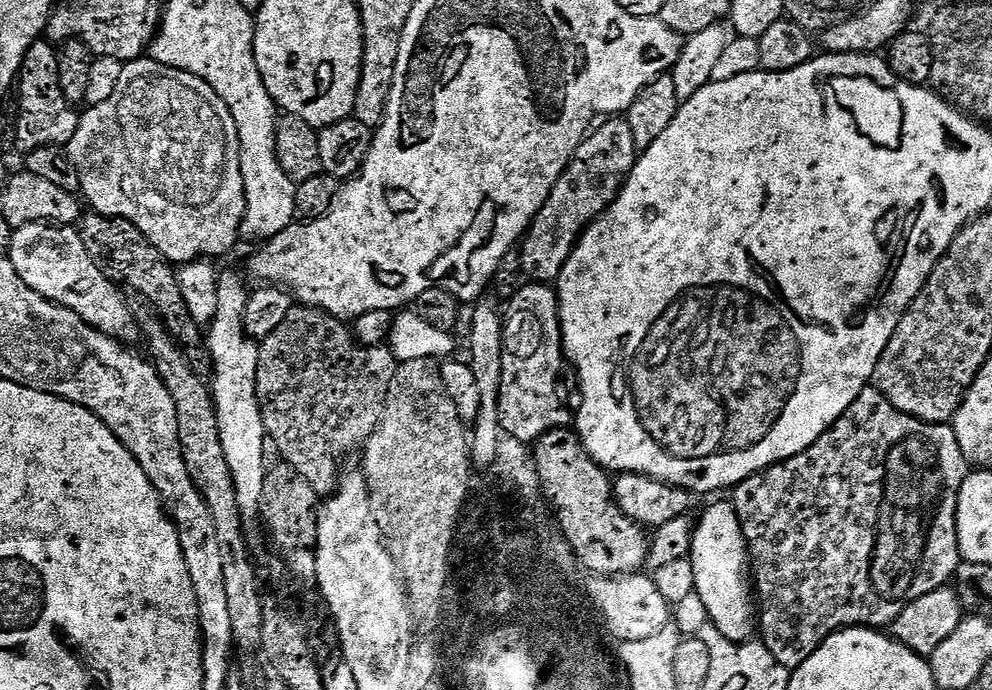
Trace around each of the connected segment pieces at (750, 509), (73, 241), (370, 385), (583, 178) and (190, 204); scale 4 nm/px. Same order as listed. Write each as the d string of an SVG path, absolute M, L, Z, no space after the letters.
M869 386L861 390L856 401L809 448L794 454L789 460L780 460L737 484L730 500L736 505L736 513L744 531L744 543L748 545L751 575L752 572L756 575L754 592L758 597L758 632L759 635L761 632L762 641L770 650L770 654L778 658L782 666L794 670L799 664L806 662L806 658L810 658L810 654L818 650L818 646L822 646L827 636L834 635L842 628L867 626L880 630L891 625L903 609L900 606L900 596L904 596L904 588L908 588L908 580L912 580L912 564L916 564L916 556L920 556L920 540L930 538L930 528L934 528L934 522L938 524L940 522L946 524L946 520L957 522L959 492L969 473L970 465L962 454L962 446L958 446L956 429L951 423L928 424L924 420L919 420L916 416L898 410L882 395L879 388Z
M32 221L13 229L6 253L14 270L32 290L48 301L73 310L88 325L123 344L141 339L135 313L129 308L121 287L90 258L79 231L71 225L54 225L48 221Z
M293 306L290 314L286 314L286 318L278 326L278 330L274 330L274 334L270 334L265 340L259 341L257 366L257 400L260 403L262 422L267 432L267 439L270 441L271 447L276 447L280 451L279 459L285 464L294 466L294 470L298 470L298 474L302 474L302 478L306 478L306 482L310 482L310 486L314 486L317 497L327 498L336 491L338 481L342 475L342 467L340 468L340 459L347 452L356 452L360 448L357 441L367 436L368 429L372 428L372 424L376 423L377 412L380 412L380 400L384 396L384 390L387 388L388 379L392 376L393 363L397 360L396 355L392 353L391 348L387 346L369 346L361 344L356 339L353 329L348 328L343 319L339 316L331 316L330 313L324 312L320 308L310 308L307 306Z
M608 118L601 124L604 125L601 128L593 127L580 143L566 170L550 190L542 210L538 210L528 231L524 233L518 253L520 268L528 275L529 281L546 285L559 281L580 235L603 212L608 211L634 170L638 149L627 119Z
M151 58L127 61L119 72L113 93L101 104L93 104L81 115L78 130L74 130L74 138L66 146L68 156L74 162L80 179L80 192L83 199L88 199L87 207L93 212L101 212L104 216L120 216L124 220L134 222L154 246L173 265L183 266L201 258L224 256L236 242L241 239L240 227L246 214L247 202L243 188L242 164L239 162L239 136L235 133L233 118L228 107L202 78L190 74L186 70L171 68Z

